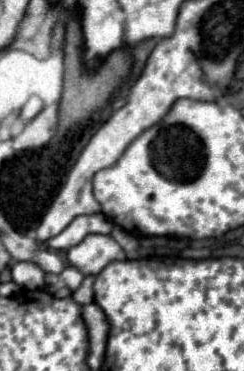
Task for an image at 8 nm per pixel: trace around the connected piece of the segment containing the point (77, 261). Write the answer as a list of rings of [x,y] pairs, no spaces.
[[[88,235],[80,245],[68,249],[70,265],[84,275],[98,275],[108,263],[124,259],[124,249],[110,235]]]

